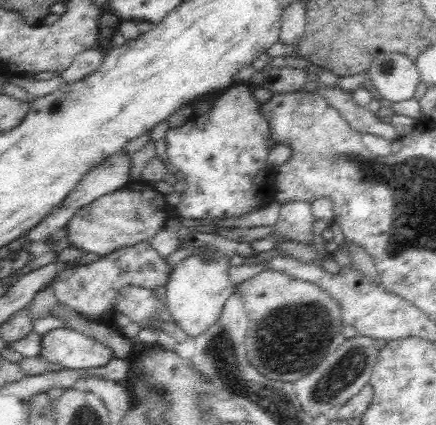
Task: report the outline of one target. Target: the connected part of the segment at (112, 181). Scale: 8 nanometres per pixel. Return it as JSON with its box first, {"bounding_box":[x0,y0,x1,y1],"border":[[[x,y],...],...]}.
{"bounding_box":[23,152,129,244],"border":[[[124,152],[119,153],[119,155],[113,155],[109,157],[105,163],[101,163],[99,167],[95,167],[85,178],[83,182],[69,195],[67,200],[51,213],[51,216],[45,217],[36,227],[28,230],[23,236],[25,244],[30,244],[32,242],[46,242],[46,240],[55,233],[61,227],[69,224],[69,221],[79,212],[81,207],[88,205],[107,193],[122,189],[129,182],[129,158],[125,156]]]}

